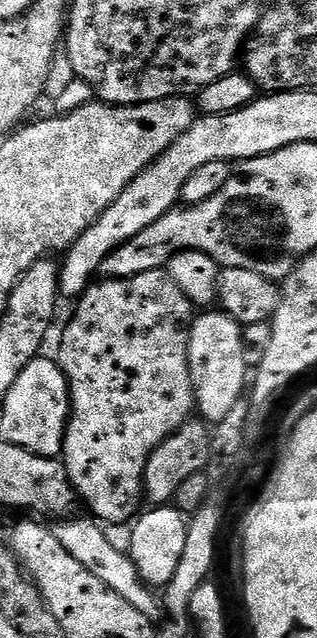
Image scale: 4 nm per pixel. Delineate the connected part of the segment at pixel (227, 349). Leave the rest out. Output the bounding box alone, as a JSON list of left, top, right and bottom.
[188,310,250,425]

